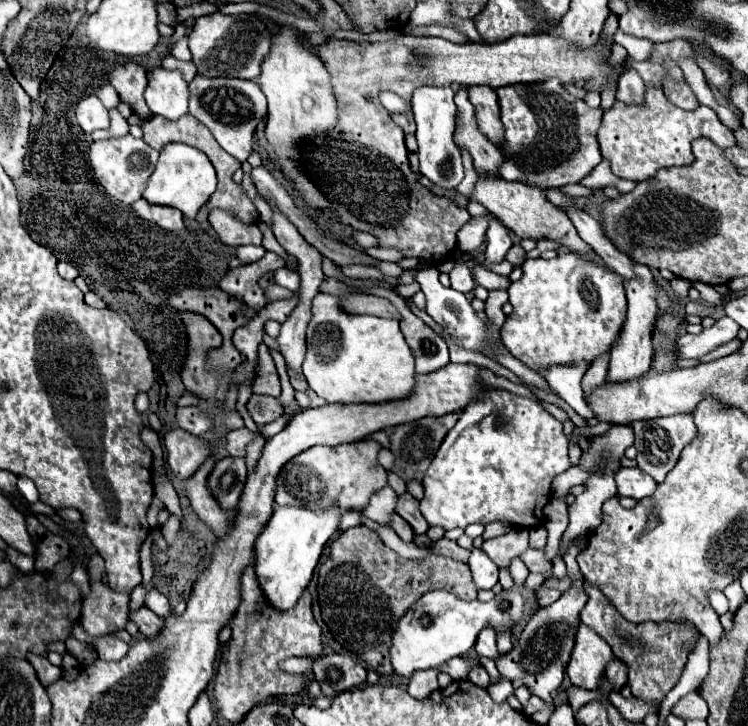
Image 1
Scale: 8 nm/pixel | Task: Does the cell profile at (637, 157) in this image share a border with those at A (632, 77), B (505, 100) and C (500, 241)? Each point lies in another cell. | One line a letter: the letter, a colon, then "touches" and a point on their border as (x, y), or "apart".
A: touches (634, 104)
B: touches (597, 136)
C: apart

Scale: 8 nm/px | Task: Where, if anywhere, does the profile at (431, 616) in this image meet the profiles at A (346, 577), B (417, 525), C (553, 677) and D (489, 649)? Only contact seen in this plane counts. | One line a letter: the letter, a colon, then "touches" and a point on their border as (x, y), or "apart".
A: touches (393, 632)
B: apart
C: touches (507, 653)
D: touches (495, 637)

